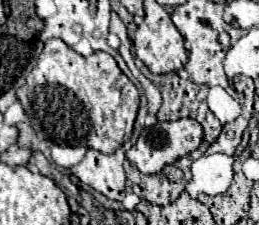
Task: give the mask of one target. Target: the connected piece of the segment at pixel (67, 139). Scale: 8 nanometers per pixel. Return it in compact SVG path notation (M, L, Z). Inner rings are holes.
M48 40L36 68L16 92L30 126L46 140L64 146L86 146L102 154L118 150L132 134L138 112L138 90L106 52L84 58L62 40Z

